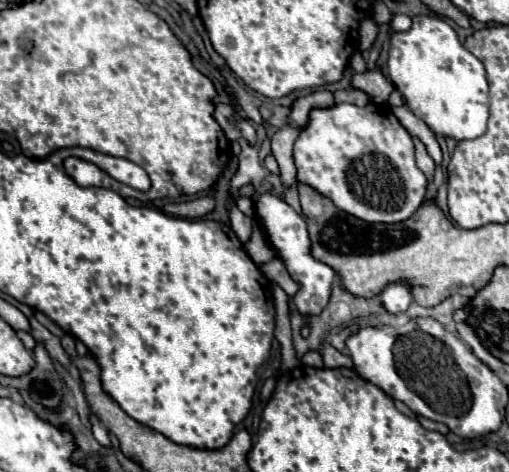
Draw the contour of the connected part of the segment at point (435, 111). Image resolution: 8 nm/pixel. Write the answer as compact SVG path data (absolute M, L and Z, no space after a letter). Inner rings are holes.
M414 16L412 28L390 36L388 78L402 94L406 106L442 136L456 140L478 138L488 122L488 82L482 62L460 42L456 30L436 16Z

